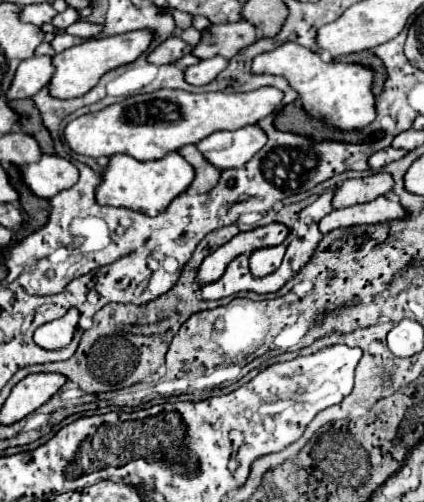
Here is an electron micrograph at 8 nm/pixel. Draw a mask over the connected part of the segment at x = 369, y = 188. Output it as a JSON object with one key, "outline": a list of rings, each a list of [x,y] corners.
{"outline":[[[377,173],[361,179],[347,179],[333,197],[333,207],[351,207],[359,203],[373,201],[375,197],[387,195],[393,191],[393,177],[389,173]]]}

